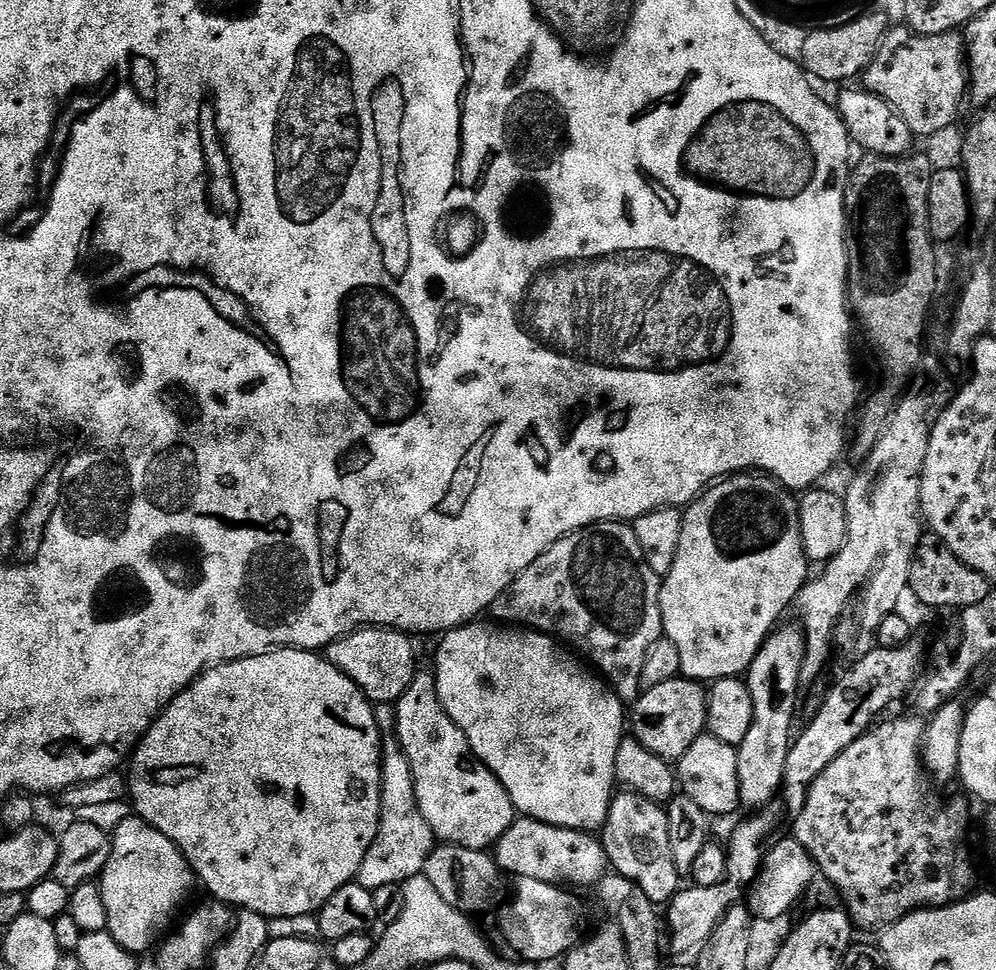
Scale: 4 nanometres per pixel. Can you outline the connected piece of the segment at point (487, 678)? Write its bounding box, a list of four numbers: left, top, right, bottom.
[434,623,626,832]

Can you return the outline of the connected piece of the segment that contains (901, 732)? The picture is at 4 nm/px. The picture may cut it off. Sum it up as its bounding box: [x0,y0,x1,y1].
[794,715,977,930]

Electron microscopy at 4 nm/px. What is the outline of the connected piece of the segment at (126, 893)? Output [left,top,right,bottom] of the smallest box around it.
[98,814,194,954]

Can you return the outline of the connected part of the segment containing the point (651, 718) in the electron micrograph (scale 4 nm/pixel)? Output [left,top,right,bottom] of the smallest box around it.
[630,678,708,762]

